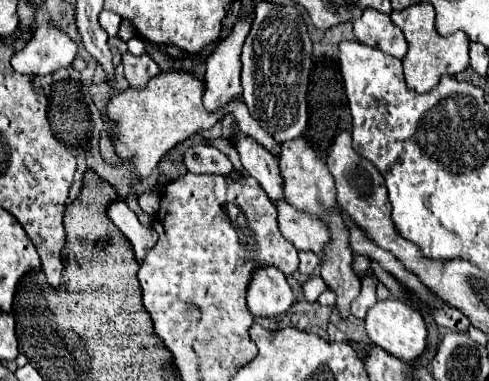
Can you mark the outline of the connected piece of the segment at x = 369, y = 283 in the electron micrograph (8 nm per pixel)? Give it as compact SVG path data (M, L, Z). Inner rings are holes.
M372 273L362 275L362 291L360 291L360 295L352 301L352 307L350 307L350 311L352 311L354 317L364 319L364 317L366 317L366 311L368 311L372 305L378 303L378 297L376 297L376 287L378 287L378 285L376 285L376 283L378 283L378 279L376 279Z

